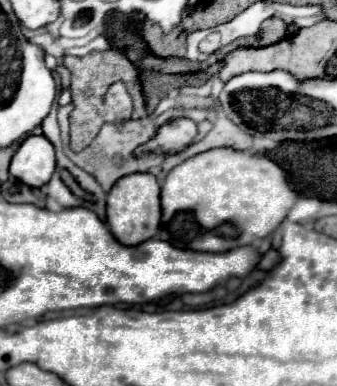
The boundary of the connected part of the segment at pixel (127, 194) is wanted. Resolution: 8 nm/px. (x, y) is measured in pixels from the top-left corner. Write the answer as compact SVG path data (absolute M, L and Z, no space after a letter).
M131 174L117 180L107 196L107 224L113 236L125 244L135 246L143 240L149 240L157 234L161 222L161 204L159 204L159 182L153 174Z

